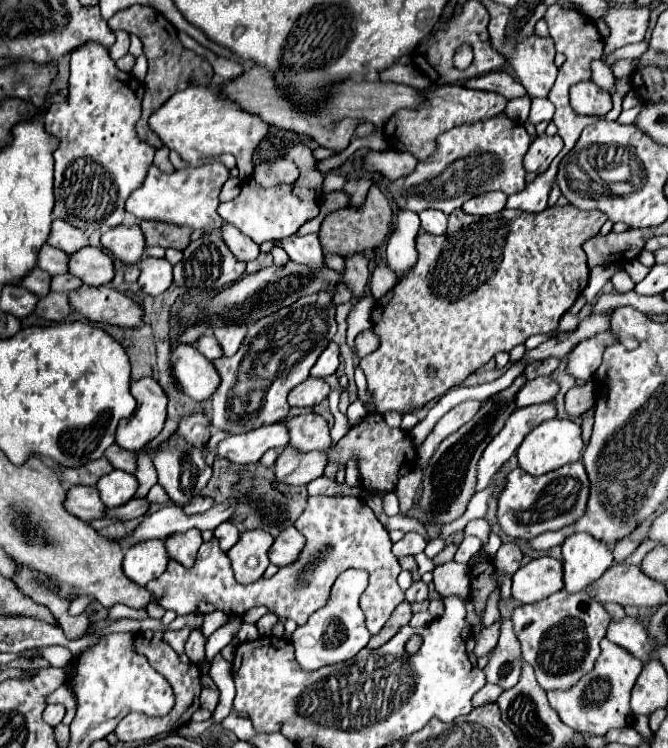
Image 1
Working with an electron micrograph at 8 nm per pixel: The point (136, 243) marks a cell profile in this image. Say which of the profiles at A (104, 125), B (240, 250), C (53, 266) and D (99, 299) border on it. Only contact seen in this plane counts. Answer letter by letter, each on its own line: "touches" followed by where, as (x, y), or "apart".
A: touches (112, 227)
B: apart
C: apart
D: apart

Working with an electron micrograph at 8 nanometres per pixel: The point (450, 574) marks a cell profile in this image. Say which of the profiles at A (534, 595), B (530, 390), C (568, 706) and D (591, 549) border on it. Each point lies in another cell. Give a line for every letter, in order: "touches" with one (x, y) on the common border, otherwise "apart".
A: apart
B: apart
C: apart
D: apart

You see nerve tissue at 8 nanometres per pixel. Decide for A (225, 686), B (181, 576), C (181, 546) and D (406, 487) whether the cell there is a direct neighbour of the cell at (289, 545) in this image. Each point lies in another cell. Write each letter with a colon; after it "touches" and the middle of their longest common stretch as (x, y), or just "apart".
A: apart
B: touches (301, 549)
C: apart
D: apart

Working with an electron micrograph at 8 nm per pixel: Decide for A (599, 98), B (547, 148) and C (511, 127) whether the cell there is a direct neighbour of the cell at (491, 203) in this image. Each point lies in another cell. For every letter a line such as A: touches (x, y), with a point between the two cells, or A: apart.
A: apart
B: apart
C: touches (485, 193)

